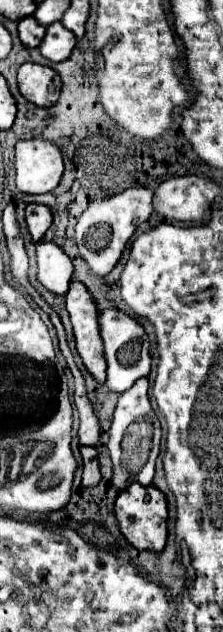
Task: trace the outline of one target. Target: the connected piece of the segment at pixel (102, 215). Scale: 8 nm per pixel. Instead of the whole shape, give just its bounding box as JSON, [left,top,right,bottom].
[75,186,153,276]

